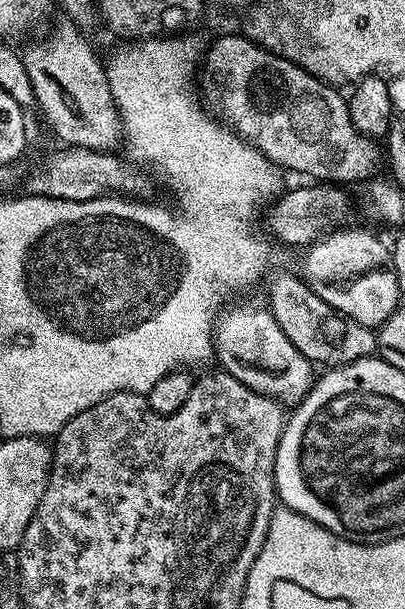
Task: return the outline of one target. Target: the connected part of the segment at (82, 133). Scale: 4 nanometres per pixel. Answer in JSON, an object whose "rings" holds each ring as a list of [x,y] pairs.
{"rings":[[[73,23],[65,24],[55,24],[49,30],[51,33],[47,41],[24,53],[37,108],[42,108],[51,131],[62,140],[63,146],[97,151],[117,150],[117,145],[119,148],[123,144],[124,130],[106,78],[107,66],[98,62],[83,30]]]}

